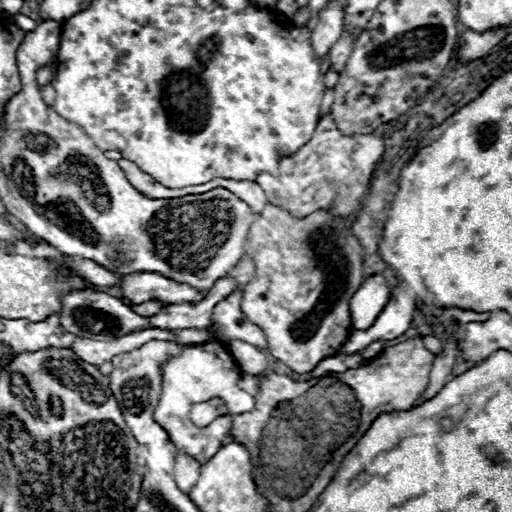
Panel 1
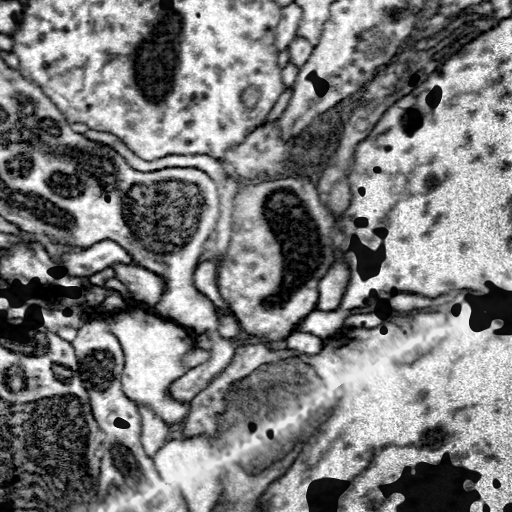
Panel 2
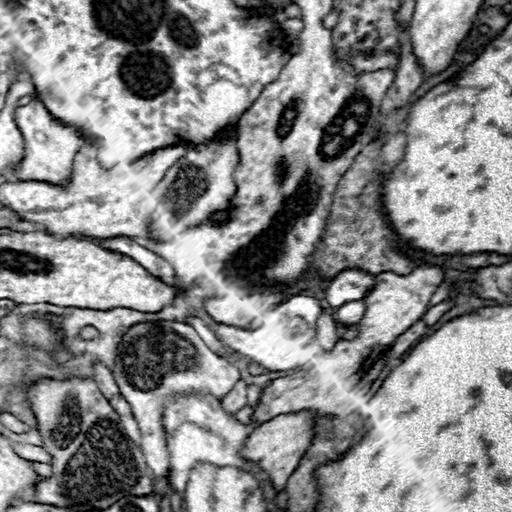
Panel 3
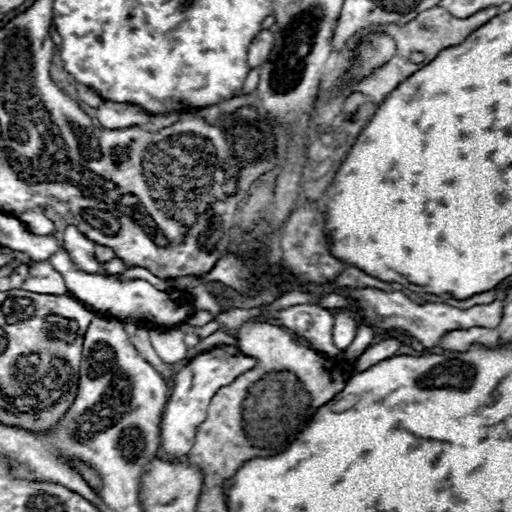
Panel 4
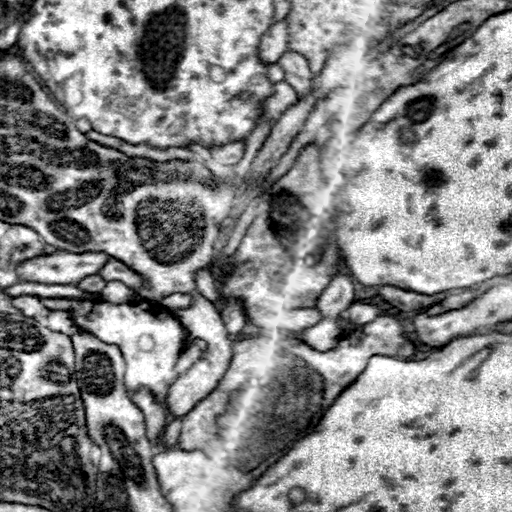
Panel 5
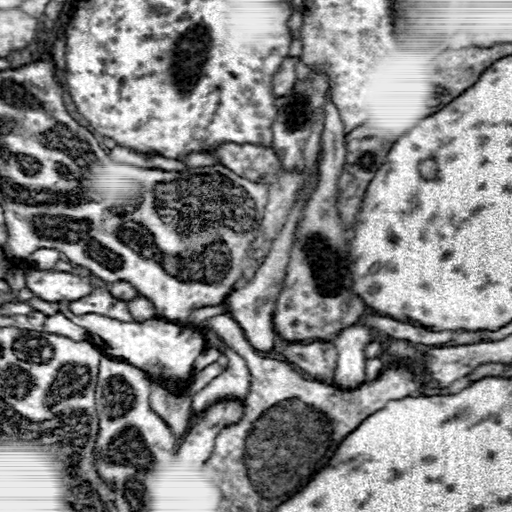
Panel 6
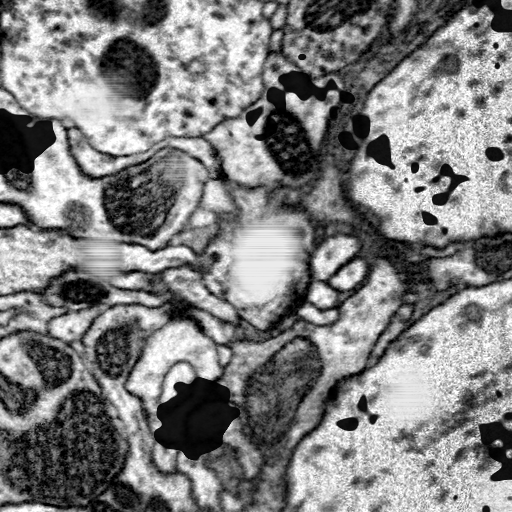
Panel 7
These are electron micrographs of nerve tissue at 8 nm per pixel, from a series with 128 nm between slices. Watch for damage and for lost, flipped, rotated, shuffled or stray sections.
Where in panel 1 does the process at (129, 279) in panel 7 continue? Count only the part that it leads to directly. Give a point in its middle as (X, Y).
(147, 310)

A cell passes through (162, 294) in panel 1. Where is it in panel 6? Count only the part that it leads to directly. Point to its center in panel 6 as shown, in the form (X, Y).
(56, 287)

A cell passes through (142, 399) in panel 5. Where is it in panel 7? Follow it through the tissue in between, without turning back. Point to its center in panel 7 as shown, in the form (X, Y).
(165, 456)

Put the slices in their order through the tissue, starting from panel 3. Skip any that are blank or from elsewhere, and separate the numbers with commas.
3, 7, 1, 2, 5, 6, 4

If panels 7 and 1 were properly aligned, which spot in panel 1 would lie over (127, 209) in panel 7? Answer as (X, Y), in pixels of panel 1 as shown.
(171, 245)

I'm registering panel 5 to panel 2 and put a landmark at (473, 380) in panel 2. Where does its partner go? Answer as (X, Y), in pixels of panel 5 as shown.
(470, 376)

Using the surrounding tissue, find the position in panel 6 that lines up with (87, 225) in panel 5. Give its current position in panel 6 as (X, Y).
(112, 245)

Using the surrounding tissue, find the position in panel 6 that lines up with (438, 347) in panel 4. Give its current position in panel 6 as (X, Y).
(447, 390)

